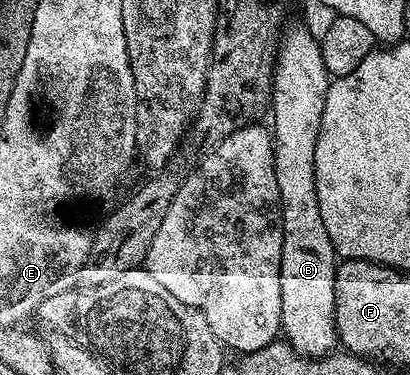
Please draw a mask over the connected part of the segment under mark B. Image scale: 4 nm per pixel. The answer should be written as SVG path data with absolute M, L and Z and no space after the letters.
M297 22L281 33L278 55L274 62L274 89L270 95L269 111L274 112L272 139L274 141L274 169L280 205L282 249L280 250L280 314L286 343L294 347L299 356L321 358L335 351L339 343L334 328L334 274L336 253L328 230L324 230L324 218L320 218L320 202L316 198L316 142L320 134L320 122L324 118L324 102L330 89L331 74L324 66L322 45L307 30L305 23Z

